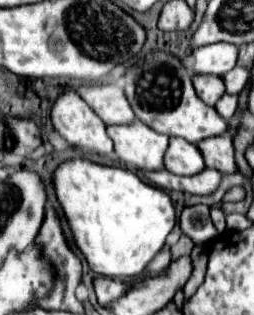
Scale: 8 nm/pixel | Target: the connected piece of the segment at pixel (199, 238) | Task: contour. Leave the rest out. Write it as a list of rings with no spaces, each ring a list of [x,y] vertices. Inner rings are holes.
[[[195,204],[187,206],[181,214],[181,230],[199,246],[209,246],[219,236],[217,228],[209,218],[209,206]]]

